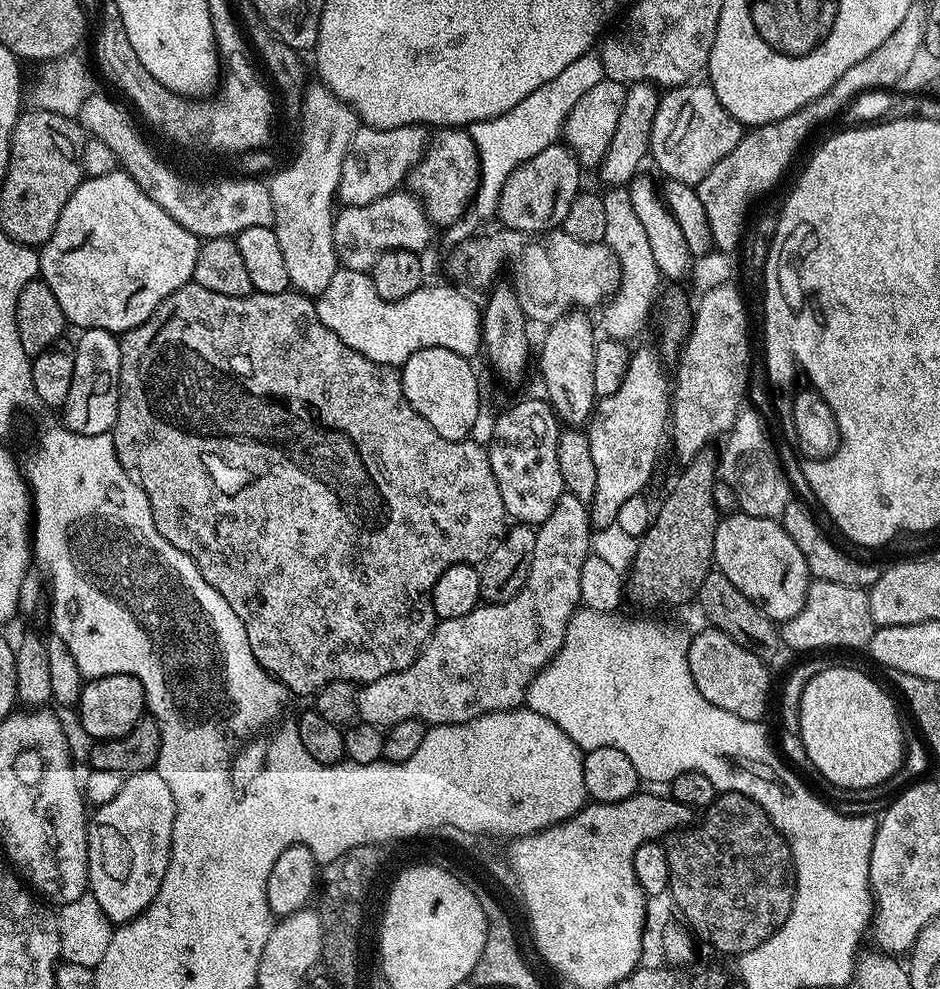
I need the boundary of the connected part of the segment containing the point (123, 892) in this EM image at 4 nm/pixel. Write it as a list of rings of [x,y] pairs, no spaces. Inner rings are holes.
[[[154,770],[151,772],[134,772],[124,777],[124,785],[122,790],[118,790],[118,795],[111,802],[99,805],[95,809],[96,813],[91,813],[88,822],[88,886],[87,891],[98,902],[98,906],[102,910],[102,914],[114,926],[121,924],[129,924],[135,916],[140,916],[150,906],[150,902],[154,902],[154,898],[158,894],[158,890],[162,886],[162,878],[166,878],[166,866],[172,857],[172,835],[174,834],[174,794],[170,794],[170,786],[166,786],[166,781],[162,778],[162,774],[158,774]]]

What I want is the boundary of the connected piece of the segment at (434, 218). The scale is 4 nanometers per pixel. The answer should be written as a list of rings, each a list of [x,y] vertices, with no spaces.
[[[463,127],[440,128],[437,133],[436,137],[433,135],[427,141],[424,156],[408,173],[406,184],[412,195],[418,197],[424,205],[433,225],[456,226],[463,220],[472,199],[476,197],[476,187],[480,184],[480,159],[471,131]]]

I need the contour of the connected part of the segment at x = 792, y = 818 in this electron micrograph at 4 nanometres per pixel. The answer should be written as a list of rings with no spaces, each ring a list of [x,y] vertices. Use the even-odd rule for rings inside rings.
[[[581,607],[572,617],[566,628],[566,638],[558,650],[558,654],[551,662],[545,666],[534,678],[534,682],[528,688],[526,706],[532,712],[542,714],[542,718],[550,718],[558,730],[562,730],[567,736],[578,745],[584,752],[593,752],[599,748],[613,748],[622,750],[630,762],[634,762],[634,770],[638,770],[641,781],[652,784],[667,785],[678,774],[683,772],[697,772],[706,774],[710,782],[714,782],[717,793],[733,792],[734,794],[745,795],[759,804],[760,811],[768,816],[769,821],[784,835],[789,849],[792,851],[793,862],[796,867],[796,896],[793,898],[793,906],[790,910],[786,922],[770,938],[766,938],[768,946],[754,946],[754,950],[749,953],[752,956],[858,956],[858,944],[860,935],[867,933],[870,928],[870,921],[874,911],[872,903],[872,888],[868,884],[870,878],[870,850],[874,846],[874,834],[876,833],[877,817],[872,816],[843,816],[839,812],[839,807],[831,808],[824,800],[819,800],[790,769],[784,768],[782,761],[776,757],[776,752],[772,749],[772,744],[768,741],[768,732],[765,726],[758,720],[743,720],[738,718],[738,714],[730,714],[730,710],[722,710],[714,706],[714,702],[706,702],[702,694],[698,694],[698,686],[694,686],[694,678],[690,674],[690,662],[688,661],[688,647],[692,641],[690,632],[684,628],[663,628],[660,624],[655,624],[652,620],[623,620],[620,614],[610,612],[595,612],[589,608]],[[830,914],[834,914],[836,920],[840,920],[846,928],[846,938],[848,940],[830,940]]]

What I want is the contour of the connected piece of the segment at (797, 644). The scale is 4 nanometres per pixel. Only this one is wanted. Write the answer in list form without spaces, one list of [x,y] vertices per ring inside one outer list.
[[[813,579],[808,585],[806,602],[794,618],[783,621],[782,644],[796,652],[812,652],[815,648],[867,649],[876,623],[870,614],[868,593],[863,588],[842,586],[838,582]]]

